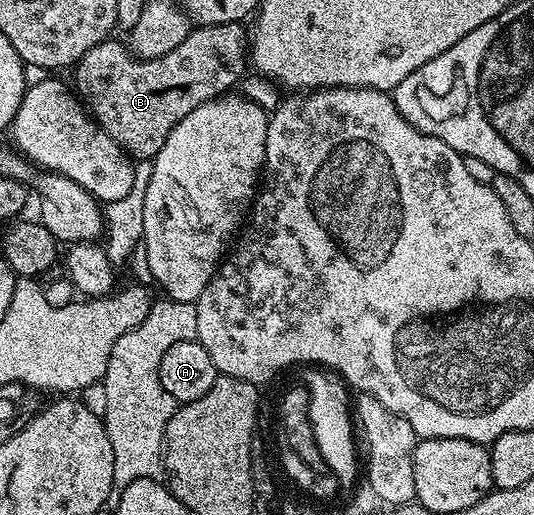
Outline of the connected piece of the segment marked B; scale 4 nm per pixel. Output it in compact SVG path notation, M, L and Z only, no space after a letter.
M244 23L202 24L190 30L175 50L167 50L167 54L150 60L140 60L117 38L104 40L99 46L91 46L91 50L77 61L71 72L71 84L89 115L129 157L134 161L152 160L159 150L163 150L167 134L179 121L187 118L191 110L232 89L229 87L244 74L245 64L247 68L247 28Z

